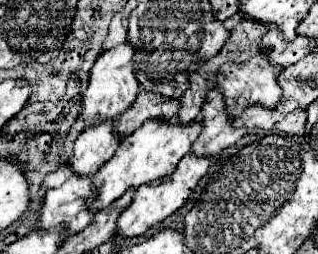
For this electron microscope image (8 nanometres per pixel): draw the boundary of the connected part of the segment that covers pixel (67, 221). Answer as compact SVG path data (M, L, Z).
M73 175L61 187L47 189L35 229L65 227L69 235L83 231L95 215L85 207L85 199L93 193L91 183L91 177Z

